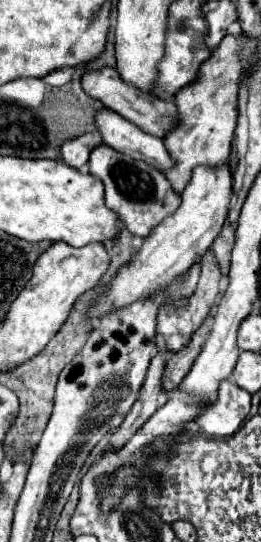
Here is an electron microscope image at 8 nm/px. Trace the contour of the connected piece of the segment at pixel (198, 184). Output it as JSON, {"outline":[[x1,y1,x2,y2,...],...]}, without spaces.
{"outline":[[221,164,215,168,197,166,193,170,191,182,183,190,183,202,177,212,165,218,165,222,161,222,157,228,153,228,153,232,143,240,141,250,133,254,133,260,125,264,113,278,109,292,89,308,89,316,101,318,115,308,123,308,125,304,131,304,141,296,157,292,157,288,165,288,165,284,169,284,173,276,189,270,189,266,193,264,193,256,203,256,223,230,233,194,235,182,229,164]]}

